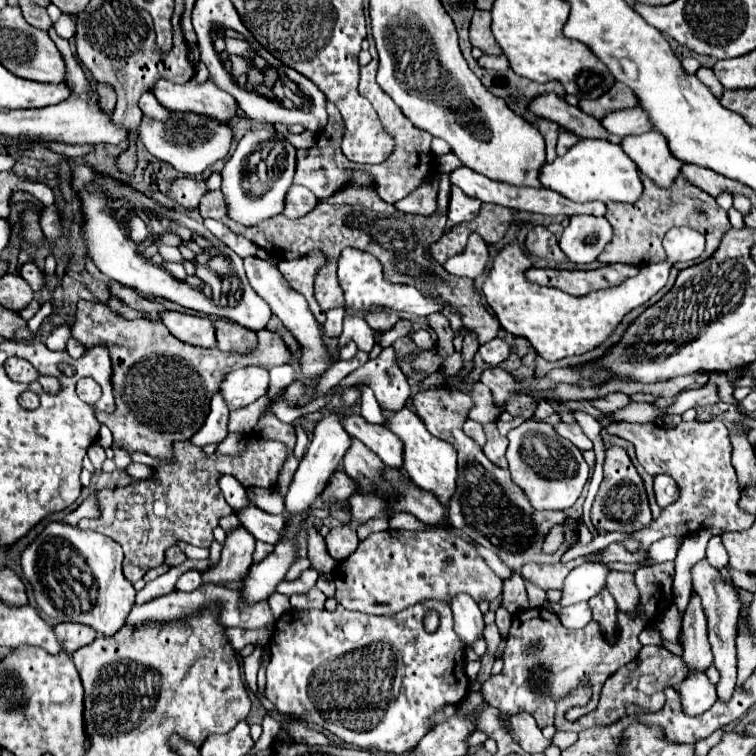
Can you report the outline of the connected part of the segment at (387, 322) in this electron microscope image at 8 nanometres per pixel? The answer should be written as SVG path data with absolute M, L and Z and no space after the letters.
M368 312L366 314L366 322L374 330L390 330L398 322L398 318L400 316L396 312Z

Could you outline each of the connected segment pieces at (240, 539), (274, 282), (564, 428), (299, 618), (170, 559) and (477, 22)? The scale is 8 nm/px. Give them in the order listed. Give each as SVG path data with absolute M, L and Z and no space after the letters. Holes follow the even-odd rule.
M242 526L228 534L222 548L222 560L212 570L206 570L202 574L204 584L218 586L240 580L246 574L246 568L252 564L254 542L254 536L250 536L250 532L246 532Z
M246 256L244 258L244 268L246 268L246 276L248 276L248 282L254 288L254 292L268 302L270 310L284 322L284 326L300 342L300 346L302 346L302 358L300 358L300 362L302 362L302 374L304 374L304 378L322 376L330 368L330 352L324 348L324 342L322 342L320 330L318 330L318 322L314 320L312 312L308 310L306 300L298 292L294 292L290 288L290 284L286 284L286 278L278 270L278 264L274 264L272 260L258 258L258 256Z
M558 424L558 426L554 426L554 430L562 436L562 438L566 438L566 440L570 440L576 448L580 448L580 450L590 450L592 448L592 442L590 442L590 438L582 432L582 428L578 426L578 424Z
M426 600L422 604L416 604L414 608L406 608L406 612L398 612L394 616L368 616L362 612L350 612L342 606L338 606L334 612L328 610L290 610L286 612L280 620L276 620L274 624L274 632L272 638L268 642L268 650L272 656L270 666L266 668L266 698L276 706L276 712L288 718L296 718L302 722L308 722L312 726L318 726L326 732L332 732L334 736L338 736L342 742L346 744L354 744L366 750L382 750L382 752L392 752L392 754L404 754L408 750L412 750L422 736L430 730L428 726L428 718L432 712L436 712L438 708L446 706L446 704L458 704L466 698L468 694L468 678L464 672L464 644L462 640L458 640L456 632L452 630L452 610L448 604L442 604L440 600ZM436 610L440 616L440 626L436 632L428 632L424 628L424 616L426 612Z
M170 546L168 550L166 550L166 564L168 566L178 566L178 564L182 564L186 560L186 556L184 556L184 552L178 548L178 546Z
M476 10L470 24L470 42L480 48L484 54L498 56L498 44L490 32L490 12Z

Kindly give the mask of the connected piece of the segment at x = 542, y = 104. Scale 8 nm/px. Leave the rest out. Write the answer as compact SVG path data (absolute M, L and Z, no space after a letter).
M554 94L538 96L538 100L530 104L530 112L558 122L562 128L576 132L580 138L608 138L606 128L602 128L594 116L582 112L578 106L570 106L568 102L558 100Z

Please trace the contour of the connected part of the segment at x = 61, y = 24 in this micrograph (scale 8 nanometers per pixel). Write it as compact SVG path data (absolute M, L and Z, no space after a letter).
M62 14L62 18L54 24L54 28L56 28L56 32L58 32L62 38L72 38L72 36L74 36L74 32L76 32L74 22L72 22L66 14Z

